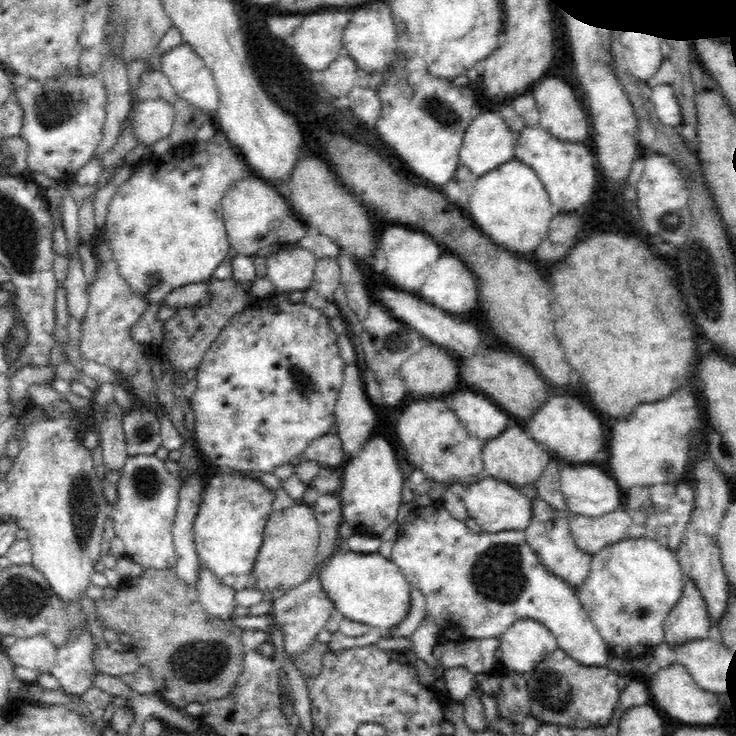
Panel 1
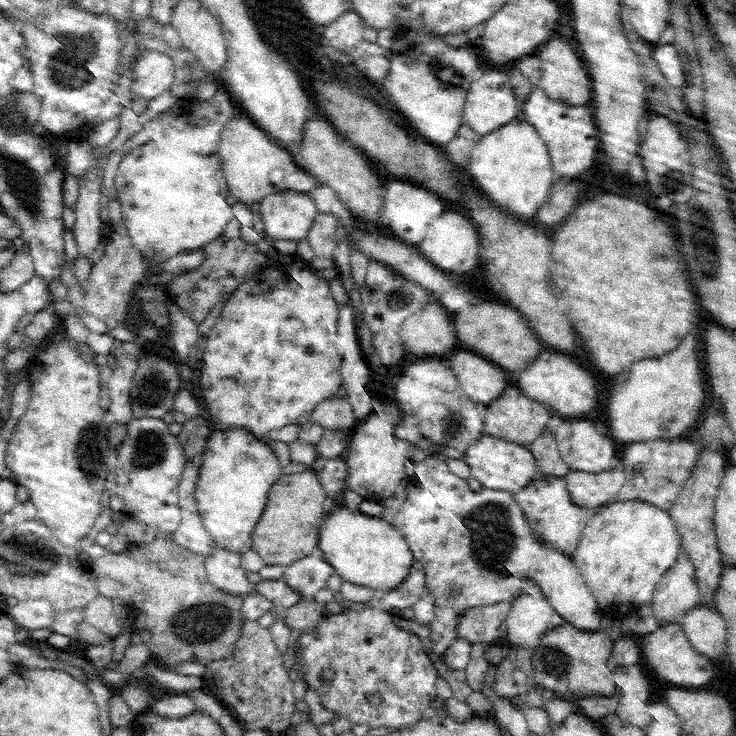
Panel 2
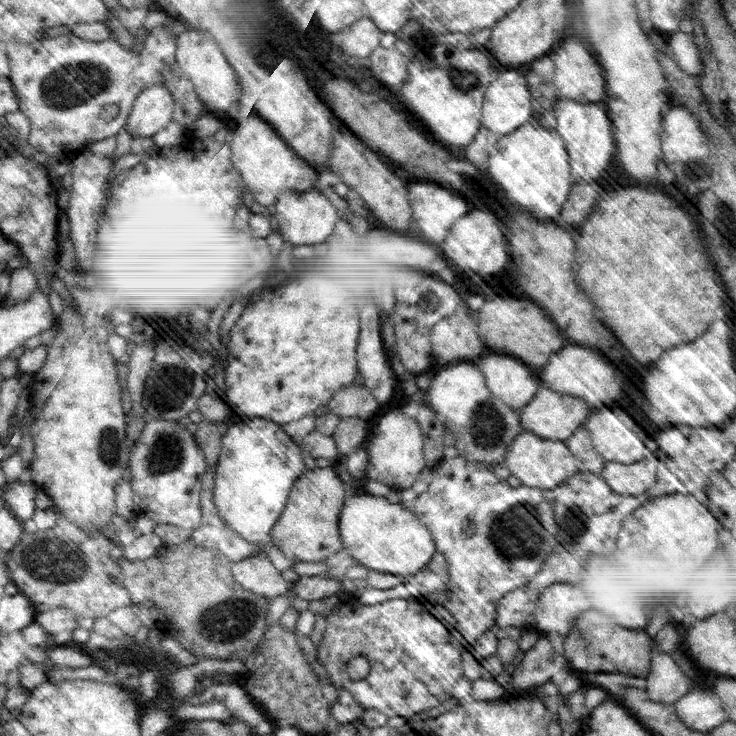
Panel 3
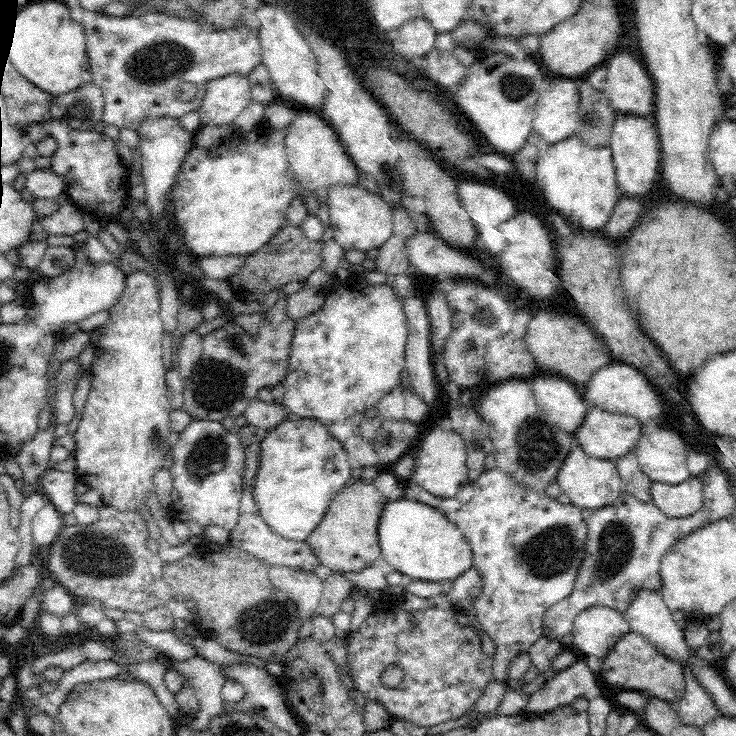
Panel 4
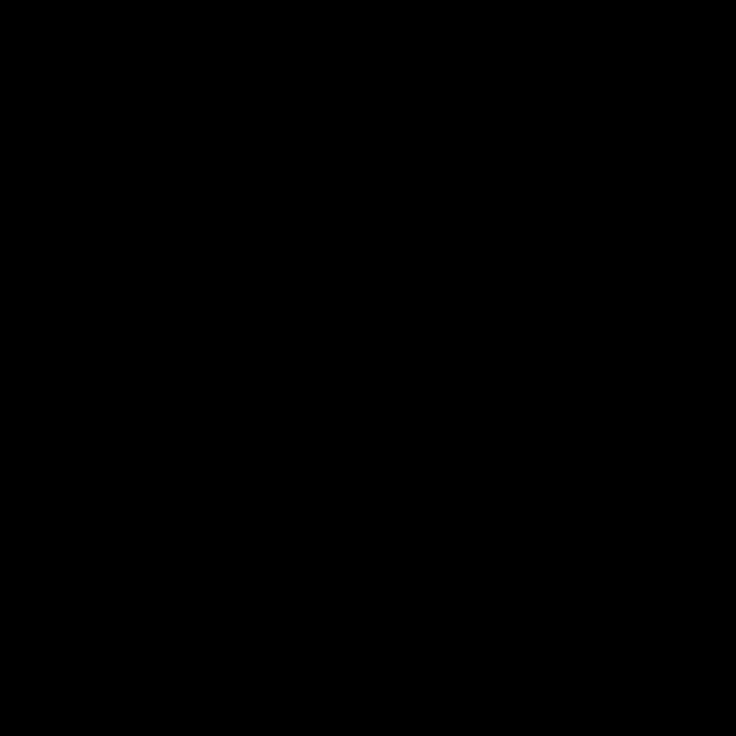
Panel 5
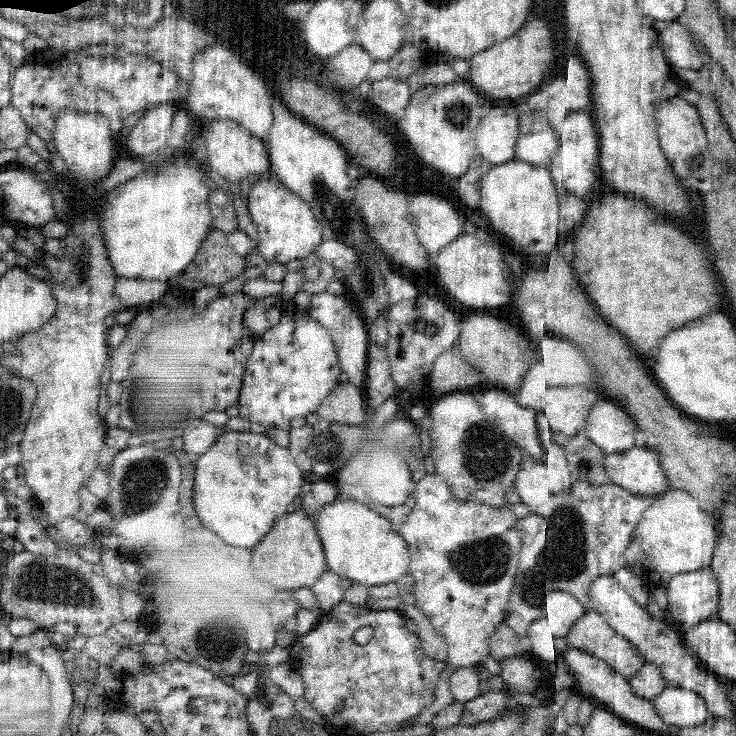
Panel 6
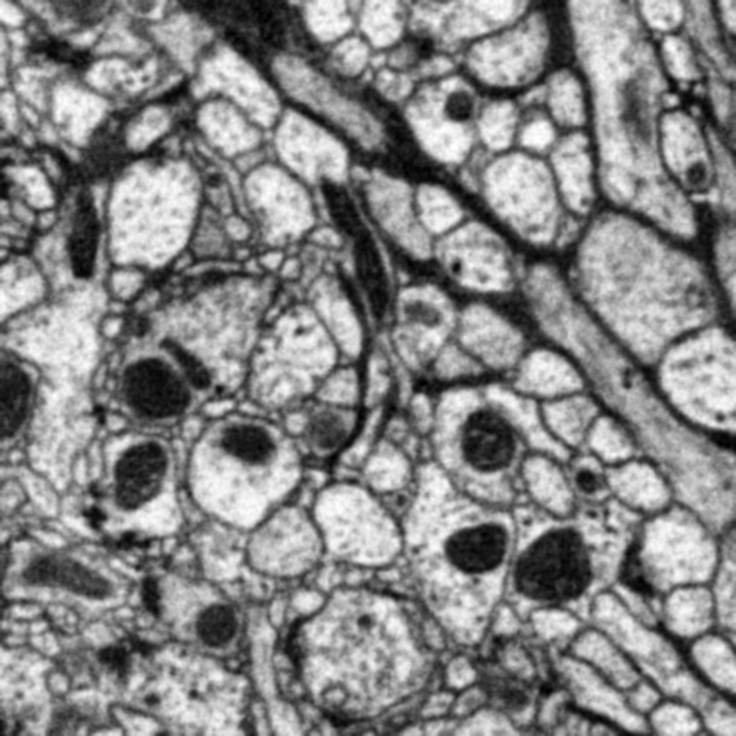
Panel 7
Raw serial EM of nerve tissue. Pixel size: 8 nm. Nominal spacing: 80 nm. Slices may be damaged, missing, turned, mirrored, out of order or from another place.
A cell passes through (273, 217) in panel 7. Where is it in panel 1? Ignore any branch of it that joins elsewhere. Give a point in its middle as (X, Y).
(292, 269)

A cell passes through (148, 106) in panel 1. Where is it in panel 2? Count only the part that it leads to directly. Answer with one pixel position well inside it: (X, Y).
(154, 73)

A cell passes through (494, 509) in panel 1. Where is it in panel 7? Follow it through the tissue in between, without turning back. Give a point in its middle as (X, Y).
(546, 482)

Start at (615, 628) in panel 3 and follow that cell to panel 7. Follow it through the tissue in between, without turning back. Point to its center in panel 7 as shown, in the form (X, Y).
(590, 645)

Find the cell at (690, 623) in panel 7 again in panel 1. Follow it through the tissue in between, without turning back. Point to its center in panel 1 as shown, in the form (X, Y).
(690, 619)

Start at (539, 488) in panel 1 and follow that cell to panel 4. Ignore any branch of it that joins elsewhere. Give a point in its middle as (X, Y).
(635, 482)

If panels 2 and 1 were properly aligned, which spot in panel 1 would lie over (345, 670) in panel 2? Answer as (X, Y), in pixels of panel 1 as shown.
(342, 704)

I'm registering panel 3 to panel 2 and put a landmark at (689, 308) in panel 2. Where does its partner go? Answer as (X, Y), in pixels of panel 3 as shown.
(716, 296)

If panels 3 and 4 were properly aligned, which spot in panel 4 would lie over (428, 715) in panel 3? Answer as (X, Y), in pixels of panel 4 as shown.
(461, 728)

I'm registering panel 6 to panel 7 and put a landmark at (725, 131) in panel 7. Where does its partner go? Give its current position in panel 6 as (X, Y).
(726, 118)

